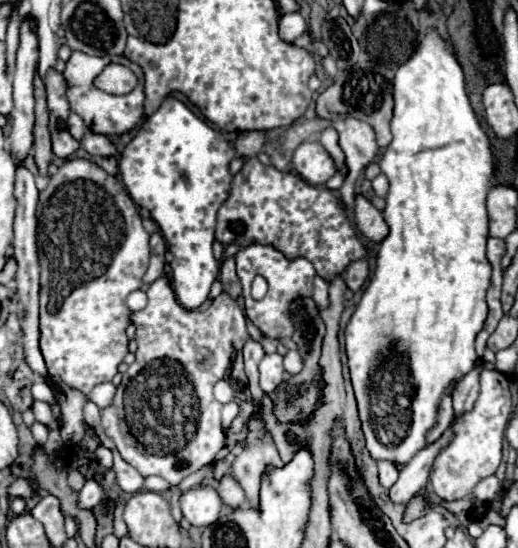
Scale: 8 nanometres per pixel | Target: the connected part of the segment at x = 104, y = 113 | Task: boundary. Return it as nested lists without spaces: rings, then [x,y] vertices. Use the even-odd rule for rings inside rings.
[[[72,52],[70,60],[66,64],[66,70],[64,70],[64,80],[66,80],[66,98],[70,102],[70,108],[74,112],[78,112],[78,116],[82,116],[84,124],[90,130],[94,130],[98,134],[120,136],[120,134],[132,130],[142,120],[145,99],[144,73],[138,64],[130,62],[128,58],[124,58],[124,56],[114,56],[114,58],[102,56],[102,58],[98,58],[98,56],[88,56],[84,52]],[[112,62],[114,64],[124,64],[124,66],[128,66],[136,74],[138,84],[136,84],[136,88],[132,92],[128,92],[124,96],[108,96],[106,92],[102,92],[102,90],[98,90],[94,86],[96,76],[106,68],[106,64],[112,64]]]

